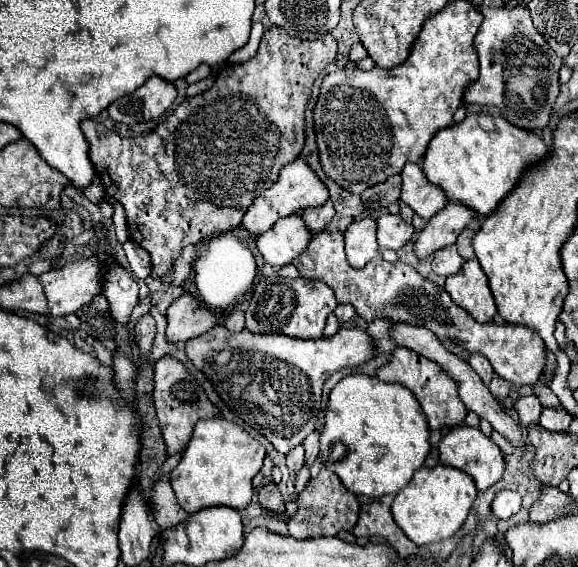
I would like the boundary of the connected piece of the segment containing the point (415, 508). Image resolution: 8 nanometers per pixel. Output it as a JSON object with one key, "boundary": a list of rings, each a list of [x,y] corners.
{"boundary":[[[435,465],[435,467],[421,467],[413,473],[411,481],[397,493],[393,501],[393,519],[403,529],[403,533],[419,547],[443,541],[457,533],[461,525],[465,523],[469,509],[477,497],[475,483],[467,473],[447,467],[447,465]]]}

